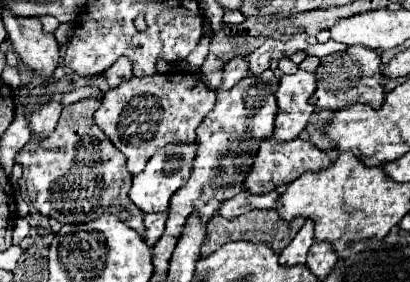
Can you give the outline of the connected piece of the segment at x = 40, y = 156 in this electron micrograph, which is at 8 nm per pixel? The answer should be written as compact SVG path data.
M84 98L78 104L64 106L54 132L48 138L38 138L34 134L16 154L16 162L24 170L22 178L26 182L26 192L40 214L56 218L60 224L90 222L108 212L144 234L142 212L138 212L128 198L132 176L126 170L126 158L92 120L96 102L96 98Z

